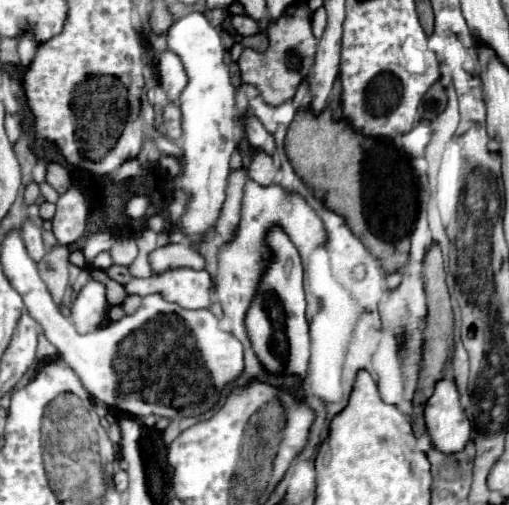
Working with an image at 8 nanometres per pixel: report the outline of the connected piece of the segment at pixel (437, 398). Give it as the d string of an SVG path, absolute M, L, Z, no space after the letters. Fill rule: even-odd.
M441 379L427 401L425 423L431 443L445 453L461 451L473 431L467 413L461 407L455 379Z

